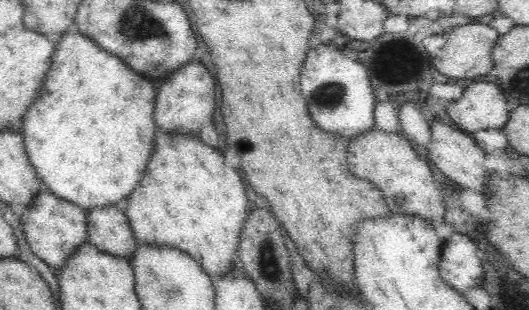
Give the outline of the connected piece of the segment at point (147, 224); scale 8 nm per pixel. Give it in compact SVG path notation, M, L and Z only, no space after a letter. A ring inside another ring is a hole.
M156 129L144 177L134 193L130 193L123 208L138 246L176 248L196 260L214 283L226 276L233 265L238 265L240 231L249 209L244 187L236 170L224 164L223 153L205 144L200 135L164 133Z

